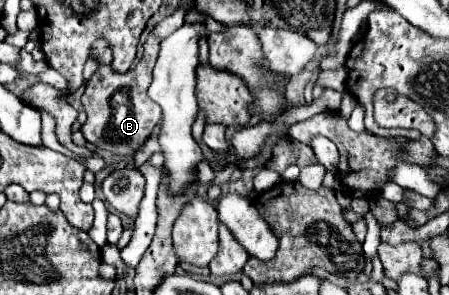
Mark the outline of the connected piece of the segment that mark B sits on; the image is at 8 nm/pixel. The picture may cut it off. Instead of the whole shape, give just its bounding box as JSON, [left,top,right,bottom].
[81,37,161,161]

